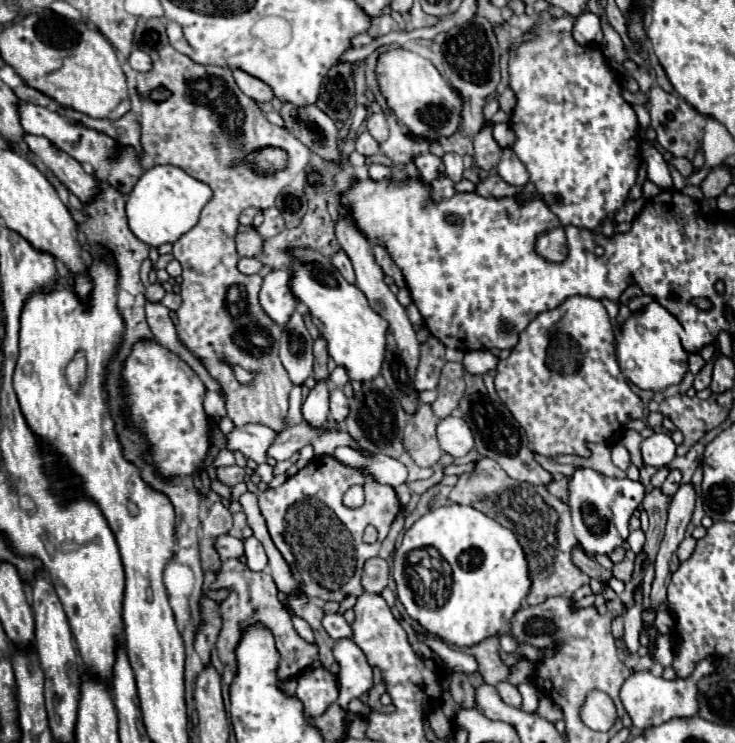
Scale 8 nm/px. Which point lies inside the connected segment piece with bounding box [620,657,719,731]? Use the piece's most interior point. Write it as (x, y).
(649, 700)

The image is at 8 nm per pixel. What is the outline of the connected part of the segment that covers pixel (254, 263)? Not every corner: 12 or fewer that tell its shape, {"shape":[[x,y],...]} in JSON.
{"shape":[[242,257],[238,269],[242,273],[260,273],[260,259]]}

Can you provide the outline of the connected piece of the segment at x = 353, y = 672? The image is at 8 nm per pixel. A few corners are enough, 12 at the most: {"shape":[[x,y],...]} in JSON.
{"shape":[[338,639],[342,709],[372,691],[372,667],[350,639]]}

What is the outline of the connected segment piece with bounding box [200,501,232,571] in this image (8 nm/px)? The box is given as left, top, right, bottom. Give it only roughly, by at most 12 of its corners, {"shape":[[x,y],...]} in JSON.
{"shape":[[216,501],[202,521],[202,569],[218,559],[214,539],[232,529],[232,513]]}

